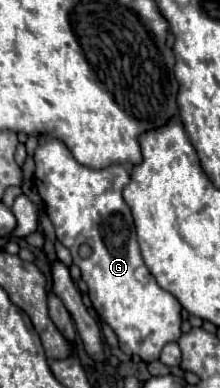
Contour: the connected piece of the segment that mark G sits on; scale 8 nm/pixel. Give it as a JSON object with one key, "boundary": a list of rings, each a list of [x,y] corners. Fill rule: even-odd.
{"boundary":[[[52,137],[38,145],[34,163],[34,185],[44,201],[58,241],[70,249],[74,263],[82,271],[82,279],[88,283],[88,295],[100,321],[114,329],[120,349],[126,355],[140,355],[146,363],[156,361],[162,347],[178,341],[182,335],[182,307],[172,293],[156,283],[142,259],[132,213],[122,197],[132,169],[128,165],[88,169],[72,157],[62,141]],[[82,245],[90,247],[90,255],[80,255]]]}

